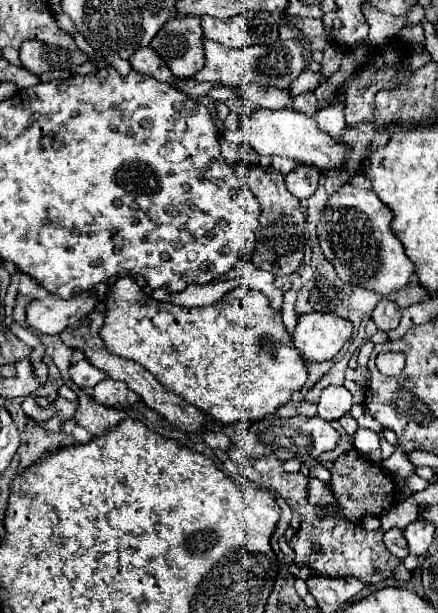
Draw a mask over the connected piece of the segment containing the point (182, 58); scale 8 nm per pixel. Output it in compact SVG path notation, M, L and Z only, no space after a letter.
M172 17L154 35L150 47L166 59L172 73L178 77L194 77L204 67L202 19L200 17Z

